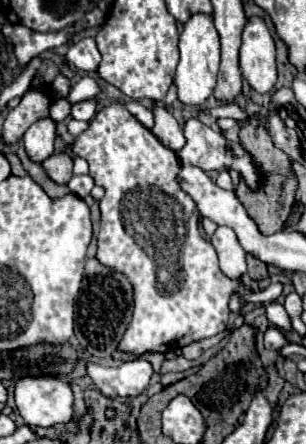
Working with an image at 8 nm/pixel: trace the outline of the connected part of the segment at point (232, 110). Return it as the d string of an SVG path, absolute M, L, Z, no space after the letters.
M238 104L218 106L218 108L212 108L212 110L208 110L206 114L214 116L214 118L236 118L236 120L240 120L240 122L246 122L246 120L248 120L248 114L246 114L246 110L244 110L242 106L238 106Z

